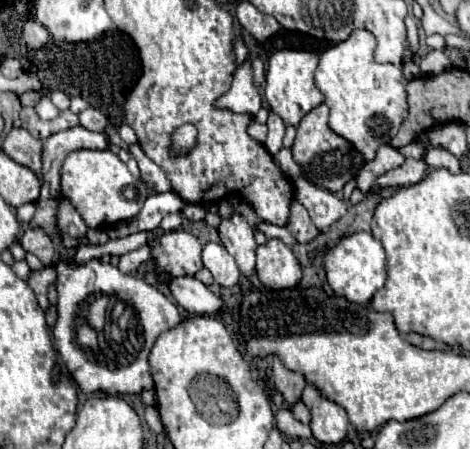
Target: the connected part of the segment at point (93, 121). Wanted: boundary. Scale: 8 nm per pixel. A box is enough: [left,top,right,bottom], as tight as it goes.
[79,108,107,132]

